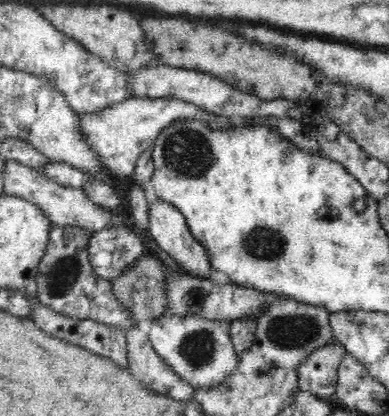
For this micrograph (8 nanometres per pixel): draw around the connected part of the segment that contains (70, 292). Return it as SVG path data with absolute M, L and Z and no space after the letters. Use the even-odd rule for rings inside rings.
M52 224L49 243L41 259L35 285L39 303L66 317L95 320L126 332L136 324L132 311L117 298L113 285L95 273L89 247L93 230L71 224Z

